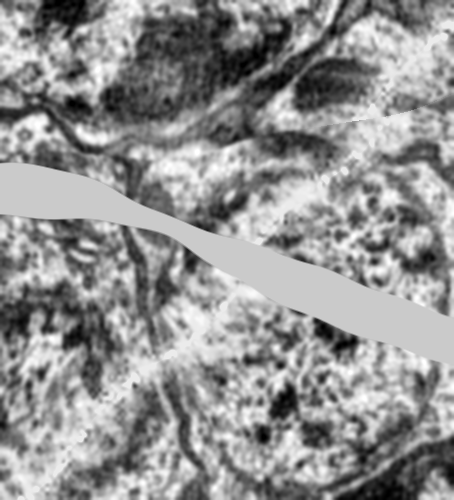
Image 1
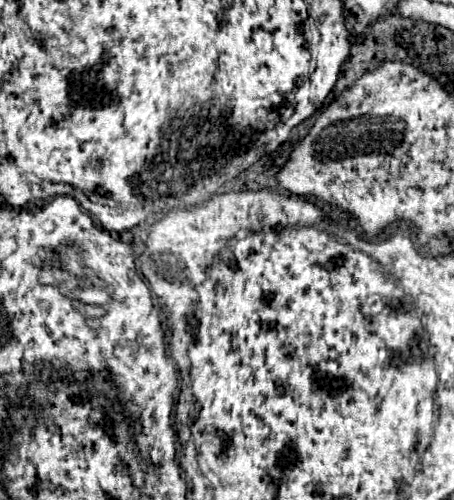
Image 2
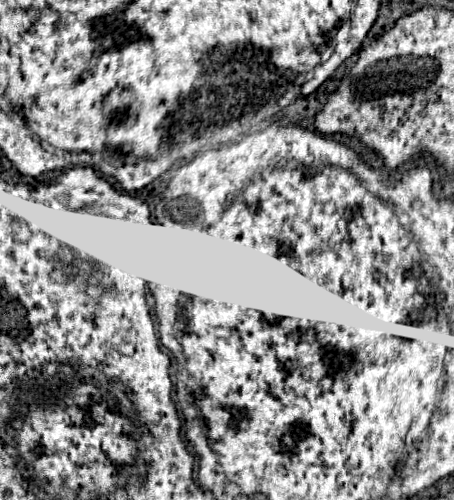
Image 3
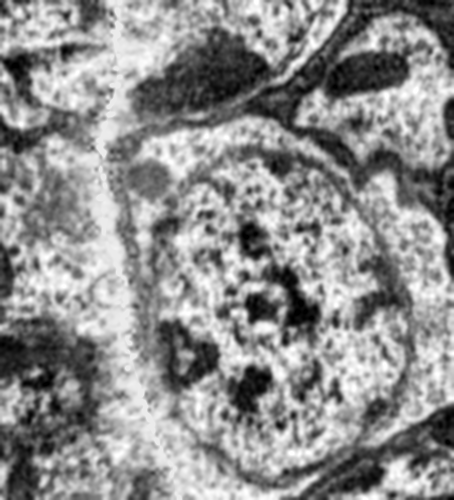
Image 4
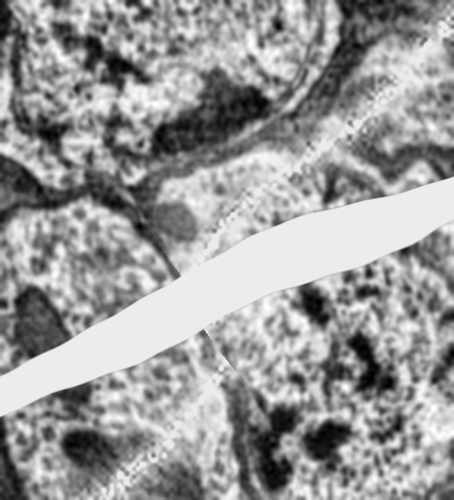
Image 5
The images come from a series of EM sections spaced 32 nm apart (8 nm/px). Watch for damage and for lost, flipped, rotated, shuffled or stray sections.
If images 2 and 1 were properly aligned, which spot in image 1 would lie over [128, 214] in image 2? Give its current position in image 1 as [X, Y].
[102, 132]

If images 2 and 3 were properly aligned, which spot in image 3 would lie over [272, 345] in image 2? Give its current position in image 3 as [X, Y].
[279, 336]

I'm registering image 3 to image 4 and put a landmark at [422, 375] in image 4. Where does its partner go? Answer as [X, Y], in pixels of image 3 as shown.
[450, 420]

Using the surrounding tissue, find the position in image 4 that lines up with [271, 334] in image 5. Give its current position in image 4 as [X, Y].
[200, 265]

